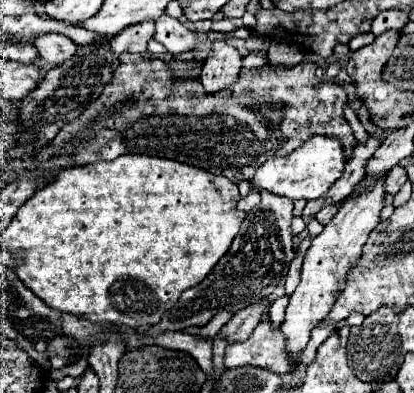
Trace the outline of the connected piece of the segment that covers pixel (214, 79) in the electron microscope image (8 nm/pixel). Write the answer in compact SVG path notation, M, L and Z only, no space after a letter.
M221 38L211 44L211 52L203 64L199 80L205 92L213 94L233 84L239 70L241 70L241 56L237 48L233 48L227 38Z

